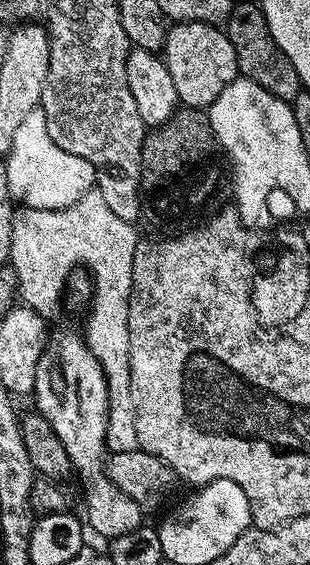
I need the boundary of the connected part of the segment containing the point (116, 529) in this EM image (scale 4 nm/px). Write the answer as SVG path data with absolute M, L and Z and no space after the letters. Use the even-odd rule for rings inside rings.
M57 331L48 336L45 352L41 354L37 366L32 398L37 399L36 410L47 417L47 425L55 429L55 437L63 441L69 459L73 462L75 475L85 479L84 518L87 520L88 530L93 530L95 534L102 535L102 540L108 541L123 537L123 533L131 533L131 529L142 526L143 512L106 474L108 383L100 361L92 355L84 338L78 332L77 335L73 331Z

